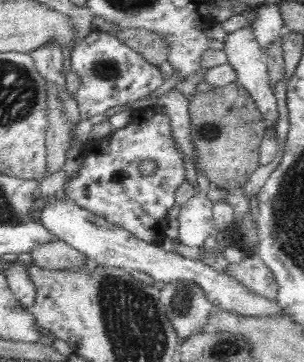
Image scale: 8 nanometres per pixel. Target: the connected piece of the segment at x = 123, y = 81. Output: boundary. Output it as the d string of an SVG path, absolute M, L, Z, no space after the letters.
M89 33L70 54L71 68L80 75L81 85L76 93L79 111L84 118L94 118L128 102L140 101L156 92L164 82L164 72L158 65L149 63L138 51L120 40L114 33Z

